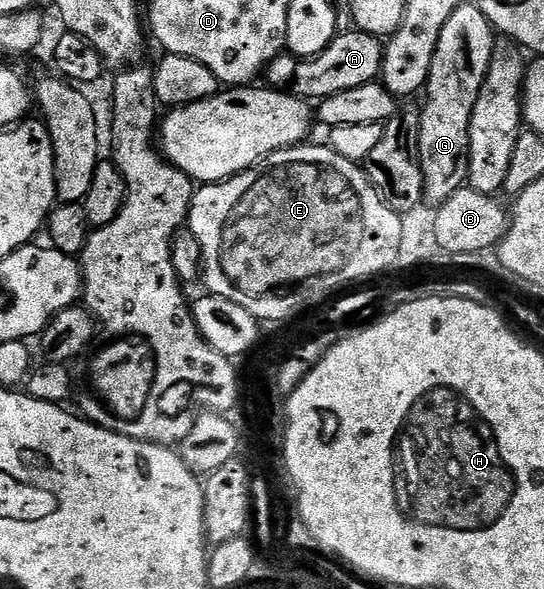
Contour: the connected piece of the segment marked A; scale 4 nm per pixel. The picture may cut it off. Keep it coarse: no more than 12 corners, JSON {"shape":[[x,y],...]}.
{"shape":[[351,29],[315,58],[283,52],[269,89],[303,100],[375,81],[383,43]]}

